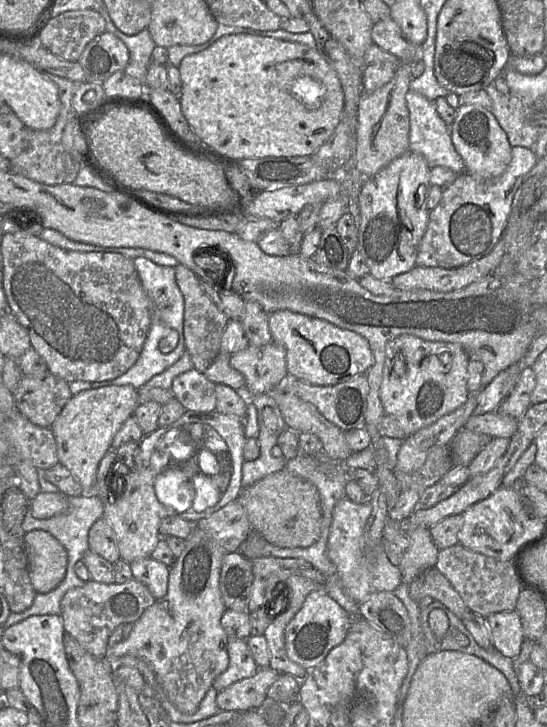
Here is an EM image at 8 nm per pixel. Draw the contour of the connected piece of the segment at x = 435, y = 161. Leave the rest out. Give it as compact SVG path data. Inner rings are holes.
M411 89L406 93L406 102L410 119L410 151L421 155L430 168L444 166L456 174L465 173L466 166L452 143L450 127L438 115L435 102Z

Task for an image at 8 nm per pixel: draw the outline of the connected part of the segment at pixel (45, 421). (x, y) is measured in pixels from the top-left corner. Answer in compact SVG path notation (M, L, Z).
M49 372L43 377L22 376L13 393L17 410L42 428L51 428L72 396L69 383Z

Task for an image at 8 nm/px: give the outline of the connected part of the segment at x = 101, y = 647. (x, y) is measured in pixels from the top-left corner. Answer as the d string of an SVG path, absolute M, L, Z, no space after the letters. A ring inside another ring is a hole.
M133 578L124 584L103 584L90 580L64 595L60 616L65 633L74 637L95 658L104 659L111 633L121 624L135 623L155 601L149 589Z

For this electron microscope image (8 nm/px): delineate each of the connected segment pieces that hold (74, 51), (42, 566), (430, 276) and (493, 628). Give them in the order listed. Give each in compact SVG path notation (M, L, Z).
M98 9L66 11L50 20L39 44L63 60L78 61L87 44L105 31Z
M33 530L24 534L29 577L37 593L54 590L65 578L68 565L67 551L50 533Z
M501 237L493 250L479 260L452 269L415 266L408 272L394 276L390 282L398 290L428 289L436 292L458 290L493 273L502 260L505 245L506 242Z
M514 611L491 614L486 621L496 650L508 658L516 658L524 641L521 618Z

